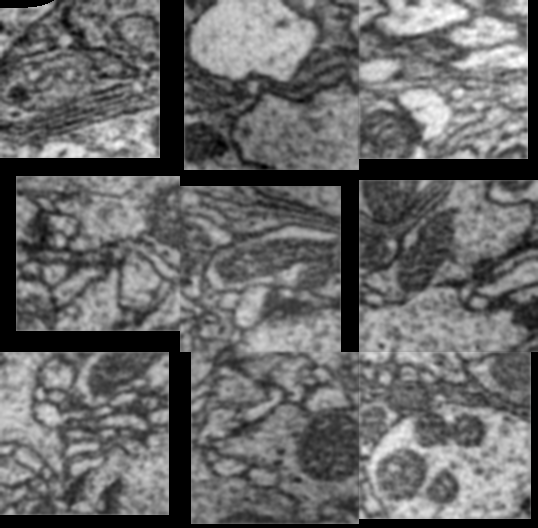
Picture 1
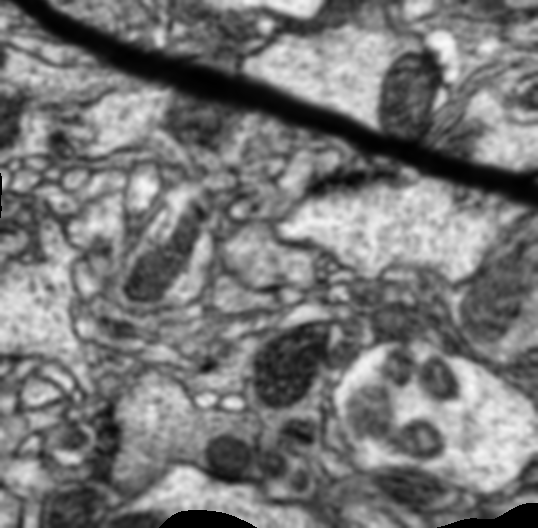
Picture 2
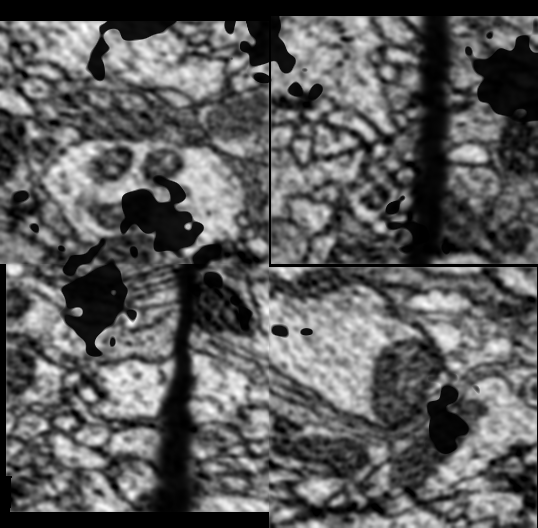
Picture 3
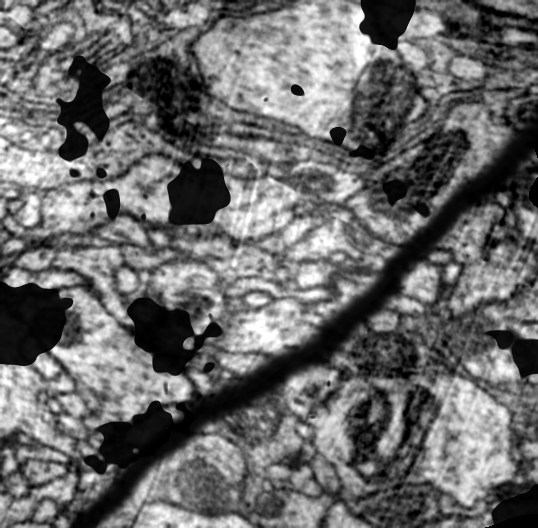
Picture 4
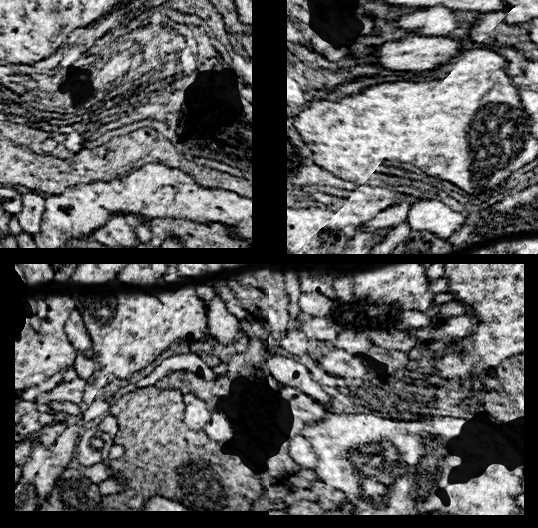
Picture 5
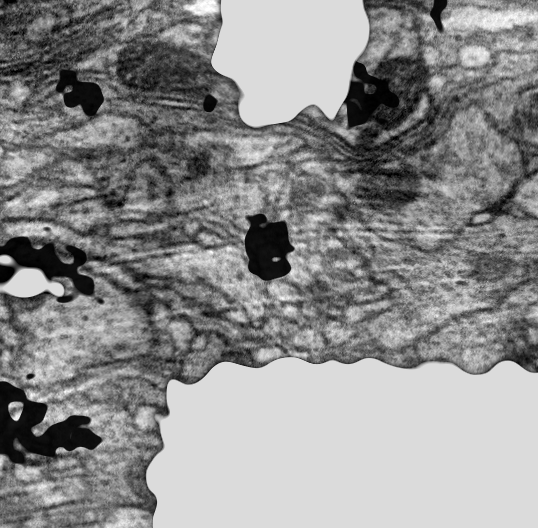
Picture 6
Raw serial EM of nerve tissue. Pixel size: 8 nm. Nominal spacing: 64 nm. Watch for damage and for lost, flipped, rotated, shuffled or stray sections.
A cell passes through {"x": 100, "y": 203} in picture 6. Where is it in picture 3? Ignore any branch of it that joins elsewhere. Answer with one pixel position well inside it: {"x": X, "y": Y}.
{"x": 149, "y": 443}

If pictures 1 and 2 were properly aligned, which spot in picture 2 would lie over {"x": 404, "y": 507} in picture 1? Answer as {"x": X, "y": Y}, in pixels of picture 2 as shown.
{"x": 368, "y": 450}

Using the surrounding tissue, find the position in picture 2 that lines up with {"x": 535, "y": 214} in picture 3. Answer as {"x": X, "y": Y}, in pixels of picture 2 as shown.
{"x": 292, "y": 443}

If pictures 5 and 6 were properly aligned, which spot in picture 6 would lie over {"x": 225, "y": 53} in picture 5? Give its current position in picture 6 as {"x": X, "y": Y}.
{"x": 162, "y": 0}

